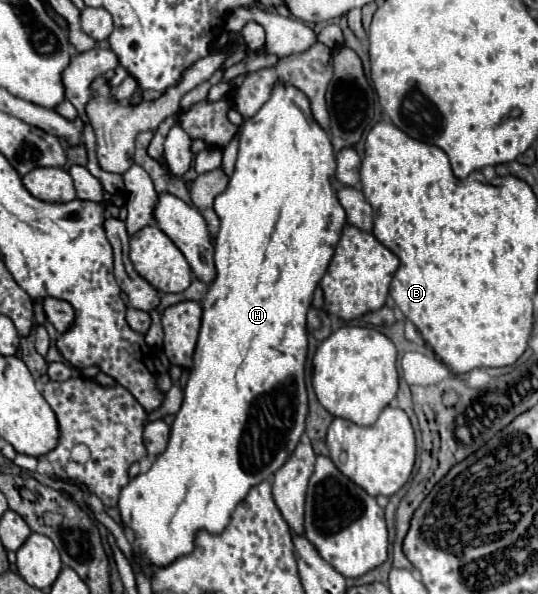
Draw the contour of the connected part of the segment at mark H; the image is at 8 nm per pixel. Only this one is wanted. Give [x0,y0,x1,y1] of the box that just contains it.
[119,81,345,567]

